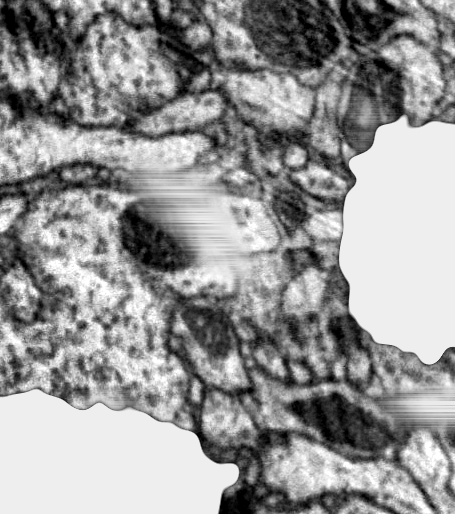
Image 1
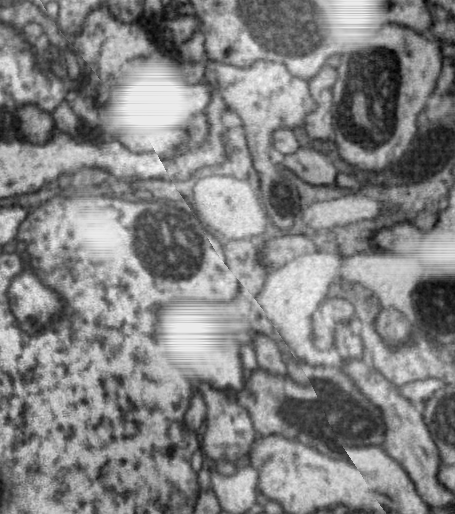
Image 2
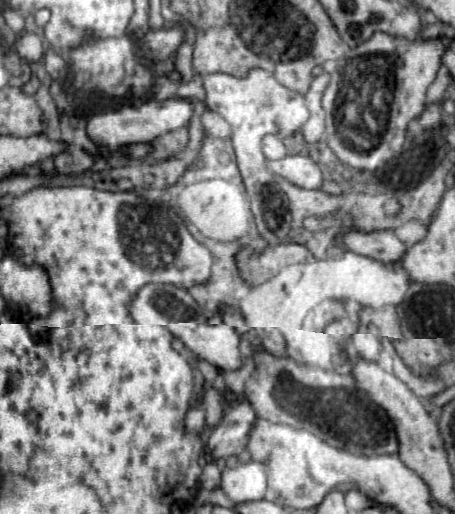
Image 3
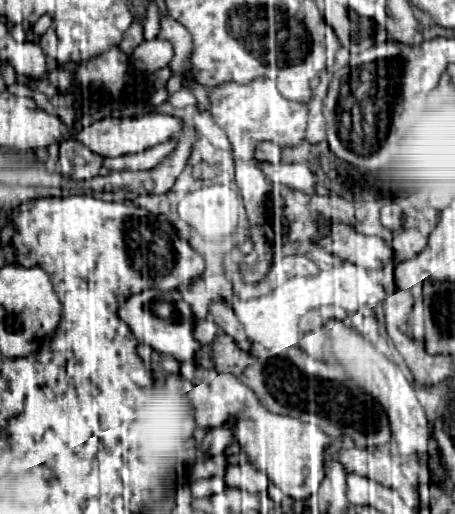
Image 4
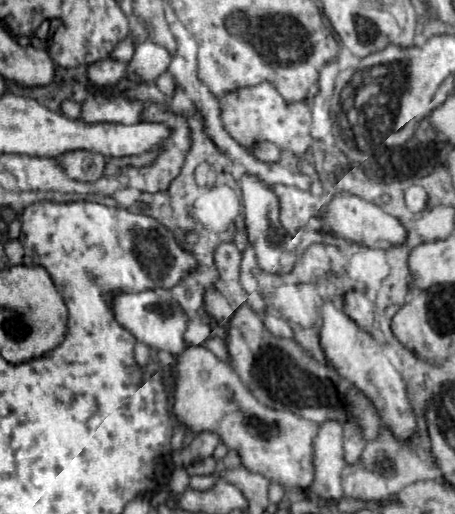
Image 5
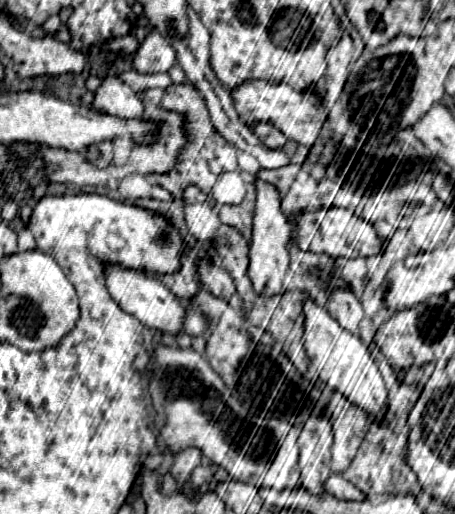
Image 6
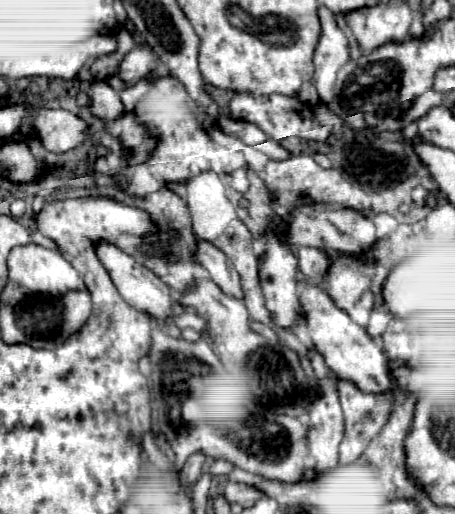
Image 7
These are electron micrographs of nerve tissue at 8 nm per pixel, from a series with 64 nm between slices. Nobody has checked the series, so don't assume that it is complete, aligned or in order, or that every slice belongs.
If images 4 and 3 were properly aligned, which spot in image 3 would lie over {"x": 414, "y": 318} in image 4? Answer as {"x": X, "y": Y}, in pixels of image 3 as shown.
{"x": 386, "y": 325}

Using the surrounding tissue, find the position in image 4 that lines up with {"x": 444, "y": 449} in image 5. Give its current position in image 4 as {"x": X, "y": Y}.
{"x": 447, "y": 452}

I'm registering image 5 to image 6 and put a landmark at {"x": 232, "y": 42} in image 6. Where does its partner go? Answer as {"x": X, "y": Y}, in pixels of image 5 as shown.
{"x": 221, "y": 53}

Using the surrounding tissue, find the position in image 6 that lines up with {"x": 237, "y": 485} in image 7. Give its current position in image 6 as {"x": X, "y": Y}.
{"x": 226, "y": 488}

